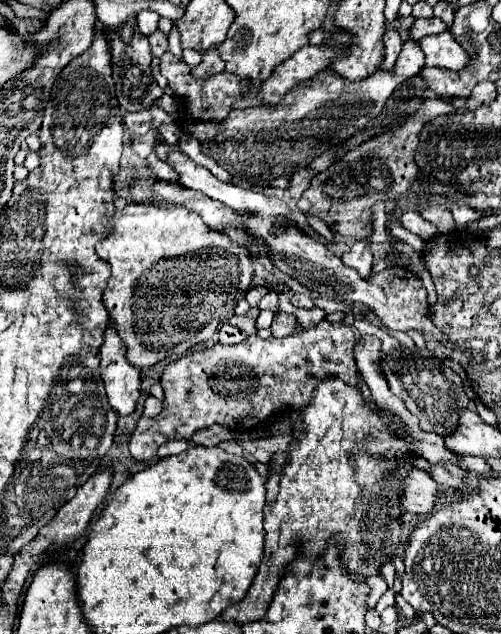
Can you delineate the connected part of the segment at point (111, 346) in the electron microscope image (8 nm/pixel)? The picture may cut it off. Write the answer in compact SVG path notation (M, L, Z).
M108 325L104 333L104 345L100 349L100 375L106 387L108 403L116 415L130 415L140 397L140 371L128 365L126 347L120 341L116 329Z

